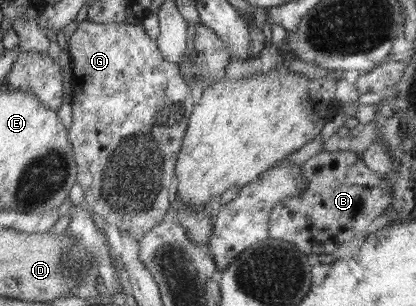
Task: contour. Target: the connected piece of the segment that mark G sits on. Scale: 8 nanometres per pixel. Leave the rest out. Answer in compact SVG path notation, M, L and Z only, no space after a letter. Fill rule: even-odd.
M84 20L78 25L77 30L68 39L68 50L71 61L73 80L71 81L71 106L72 106L72 126L70 127L71 145L74 147L74 156L77 161L77 179L84 196L86 207L94 213L104 223L116 225L119 231L127 231L134 239L139 239L157 225L163 225L163 219L170 209L170 185L174 179L175 165L181 151L180 145L184 131L191 120L190 113L194 107L194 97L190 93L190 87L186 84L186 79L180 75L180 65L176 62L167 61L163 51L158 47L146 47L150 45L150 39L146 37L146 29L141 24L136 23L103 23Z

